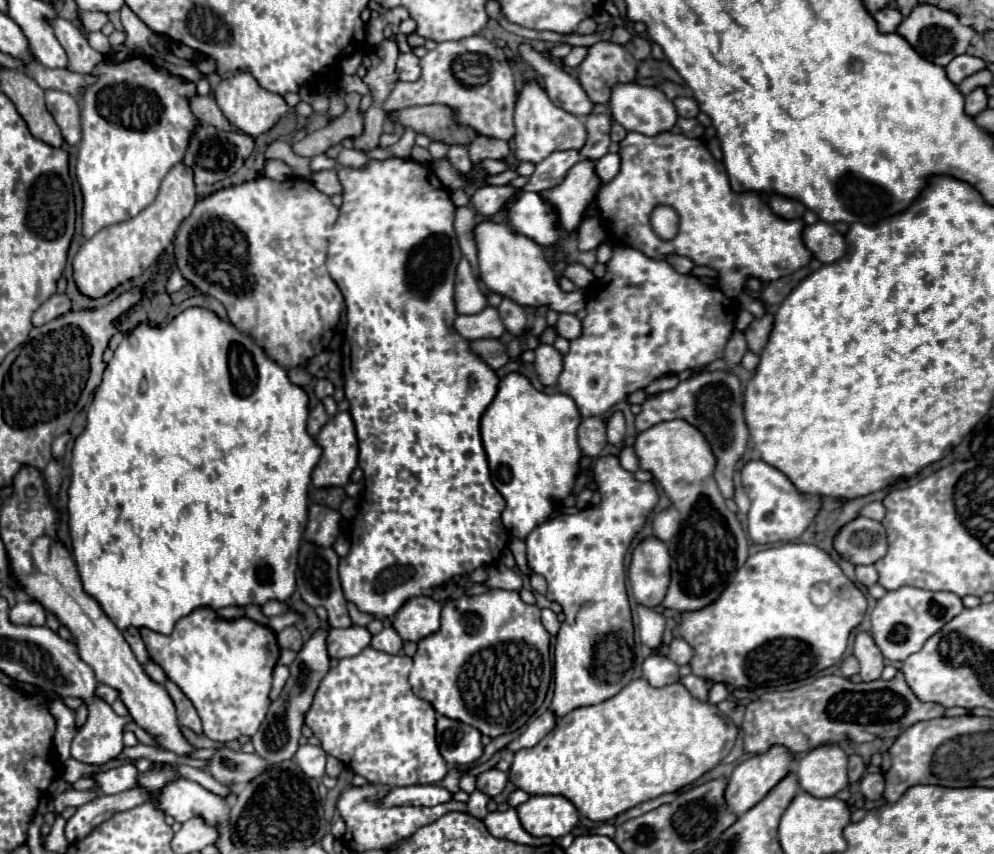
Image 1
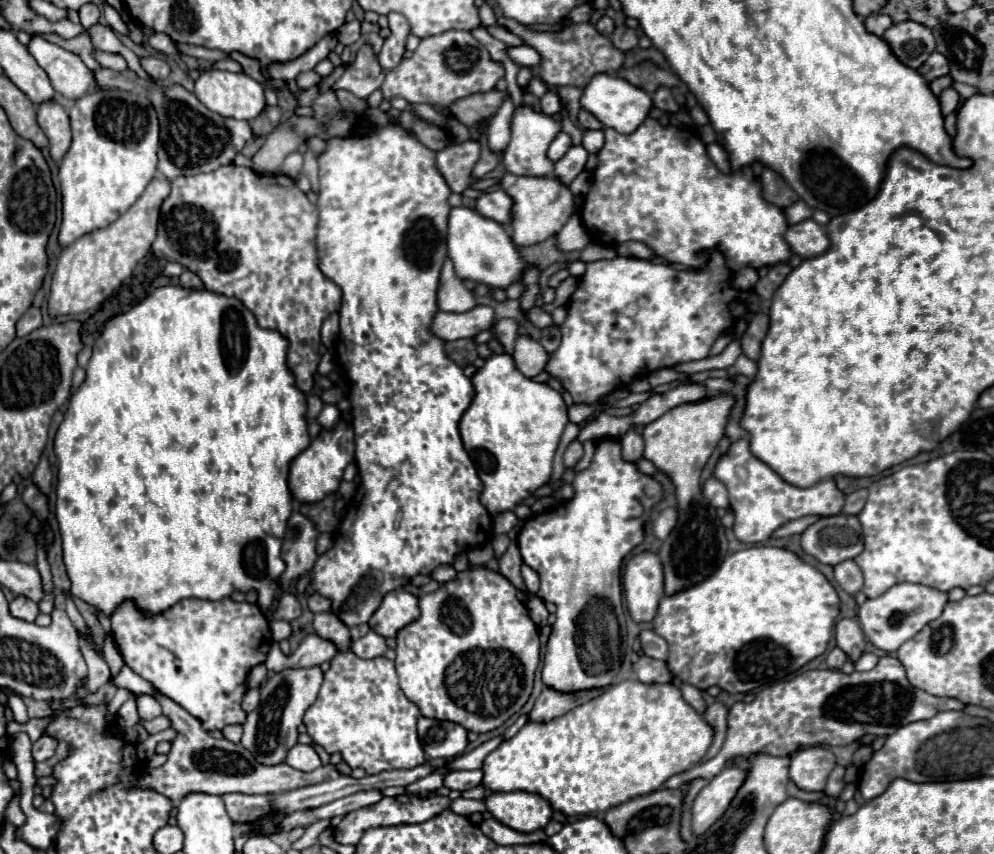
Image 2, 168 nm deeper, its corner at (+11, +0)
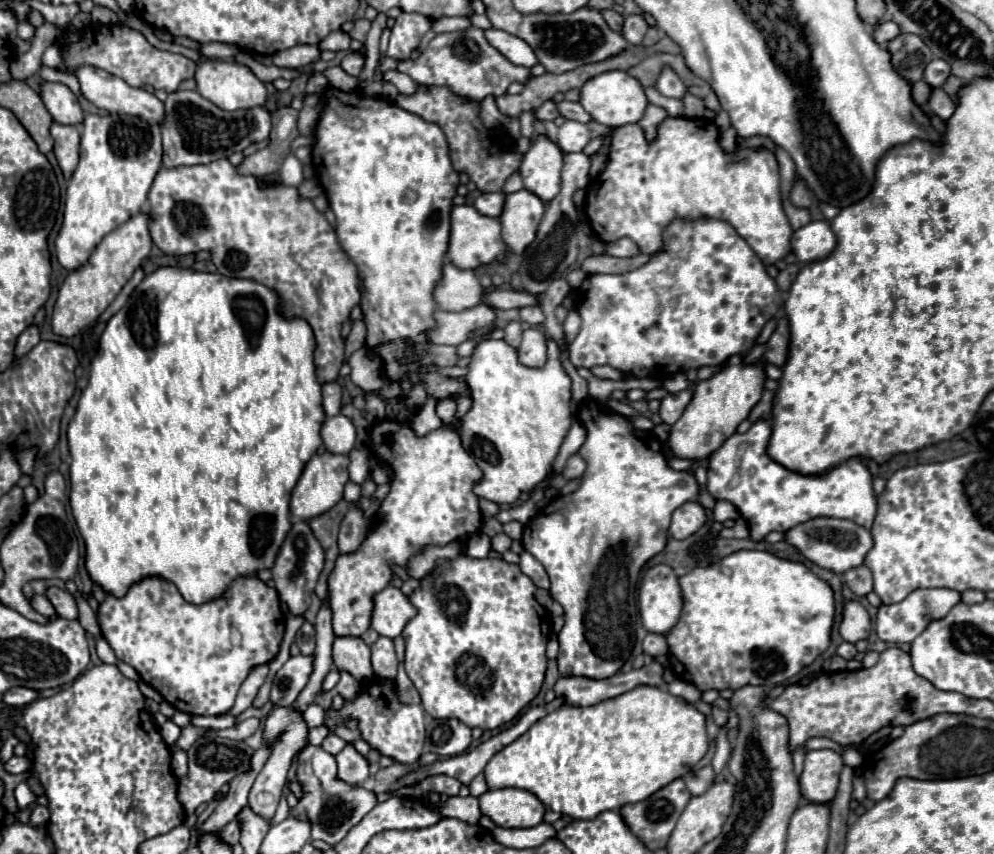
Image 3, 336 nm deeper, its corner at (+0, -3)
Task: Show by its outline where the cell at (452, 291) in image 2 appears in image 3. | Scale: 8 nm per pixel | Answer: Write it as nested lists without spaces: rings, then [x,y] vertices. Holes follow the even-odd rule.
[[[445,262],[443,276],[433,290],[439,310],[461,312],[481,304],[481,284],[473,270],[459,270],[455,264]]]

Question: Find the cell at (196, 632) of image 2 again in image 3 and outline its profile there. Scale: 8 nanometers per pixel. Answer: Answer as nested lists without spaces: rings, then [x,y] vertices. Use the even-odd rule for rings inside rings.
[[[255,574],[237,578],[219,598],[203,604],[185,602],[173,582],[149,576],[131,584],[123,598],[107,594],[99,604],[97,622],[115,656],[133,666],[173,708],[203,716],[221,716],[231,710],[237,690],[251,668],[257,664],[269,664],[277,656],[285,630],[285,616],[281,612],[277,590],[269,588]]]

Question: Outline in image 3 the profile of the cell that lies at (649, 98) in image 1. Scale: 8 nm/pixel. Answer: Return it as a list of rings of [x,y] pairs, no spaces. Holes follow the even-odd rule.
[[[611,70],[611,72],[597,74],[595,78],[587,80],[581,86],[581,90],[579,90],[579,104],[599,124],[605,124],[607,128],[617,128],[617,126],[639,122],[649,102],[645,98],[645,92],[643,92],[643,86],[639,84],[639,80],[635,80],[633,76],[629,76],[623,70]]]

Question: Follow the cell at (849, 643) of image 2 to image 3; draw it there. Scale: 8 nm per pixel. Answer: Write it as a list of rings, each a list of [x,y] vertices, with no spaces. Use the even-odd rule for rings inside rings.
[[[847,600],[843,604],[843,618],[839,624],[839,634],[845,642],[857,642],[867,638],[871,632],[871,620],[867,610],[861,606],[861,602]]]

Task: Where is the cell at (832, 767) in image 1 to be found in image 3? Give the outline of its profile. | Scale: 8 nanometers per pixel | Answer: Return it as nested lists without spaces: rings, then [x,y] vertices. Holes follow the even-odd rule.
[[[809,750],[805,768],[799,776],[801,796],[809,802],[829,802],[835,798],[839,772],[843,768],[841,754],[833,750]]]

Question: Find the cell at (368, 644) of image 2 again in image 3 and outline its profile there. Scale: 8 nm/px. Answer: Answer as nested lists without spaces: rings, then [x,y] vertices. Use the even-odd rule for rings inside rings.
[[[381,636],[371,646],[371,664],[373,664],[373,670],[379,678],[395,678],[397,676],[399,662],[397,662],[391,638]]]

